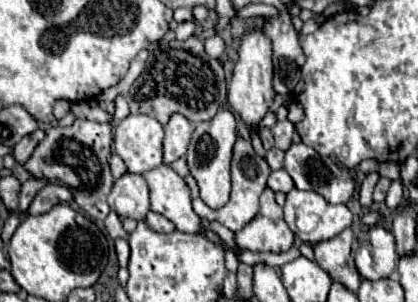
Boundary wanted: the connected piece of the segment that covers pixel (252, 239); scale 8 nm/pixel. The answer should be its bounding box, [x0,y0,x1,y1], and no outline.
[235,190,293,252]

